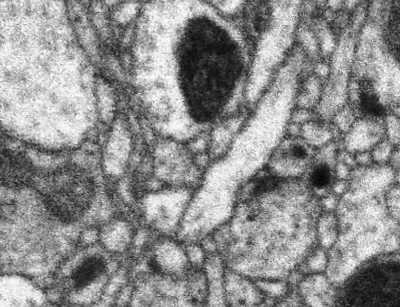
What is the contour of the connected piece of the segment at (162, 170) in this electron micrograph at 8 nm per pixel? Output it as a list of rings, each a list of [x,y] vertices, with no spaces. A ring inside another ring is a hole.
[[[161,137],[152,145],[152,175],[162,186],[197,186],[204,170],[193,164],[192,155],[184,144]]]

